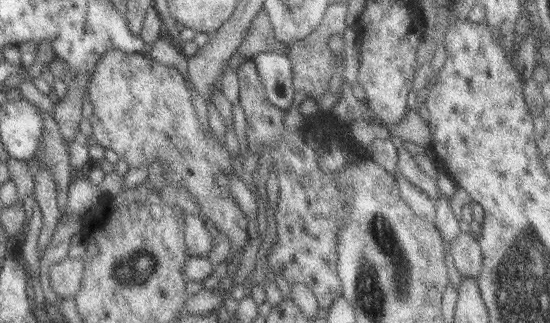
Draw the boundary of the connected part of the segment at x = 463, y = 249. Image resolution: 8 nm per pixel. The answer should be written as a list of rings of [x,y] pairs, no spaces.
[[[460,231],[450,241],[450,254],[452,262],[461,278],[477,277],[481,267],[481,250],[477,240],[472,239],[469,233]]]

